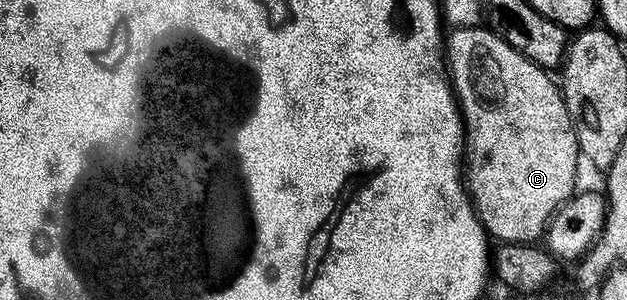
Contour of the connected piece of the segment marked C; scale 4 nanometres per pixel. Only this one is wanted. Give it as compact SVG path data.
M484 24L453 29L446 38L446 62L466 127L466 182L476 214L497 243L535 243L558 207L577 189L576 165L582 162L576 130L557 79L522 56L518 48L510 48Z

